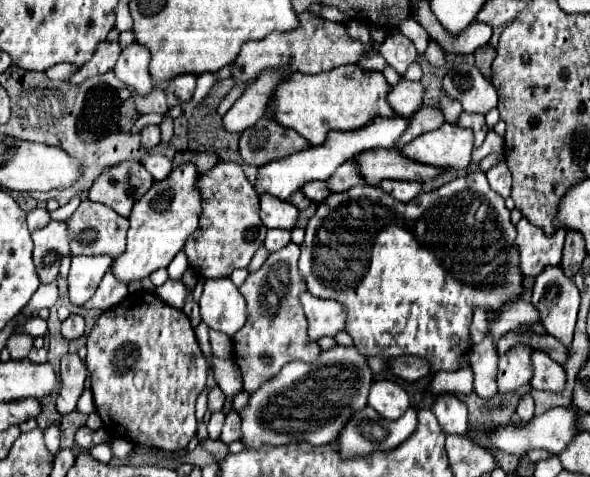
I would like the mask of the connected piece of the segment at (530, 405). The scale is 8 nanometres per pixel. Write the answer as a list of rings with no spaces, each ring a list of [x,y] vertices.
[[[524,394],[524,396],[520,398],[518,408],[516,408],[516,414],[518,414],[522,420],[526,420],[526,422],[530,422],[530,420],[534,418],[534,400],[532,400],[530,394]]]

